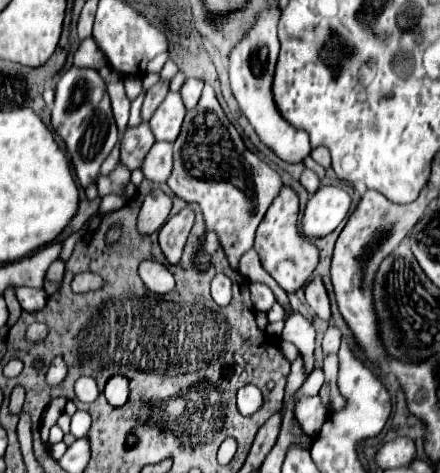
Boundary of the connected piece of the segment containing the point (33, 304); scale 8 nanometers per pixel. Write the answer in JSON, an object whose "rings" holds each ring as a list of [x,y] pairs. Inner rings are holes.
{"rings":[[[27,286],[17,290],[17,298],[19,298],[21,308],[23,310],[31,310],[31,312],[33,310],[41,310],[45,306],[45,302],[47,302],[45,290],[41,290],[41,288],[27,288]]]}

